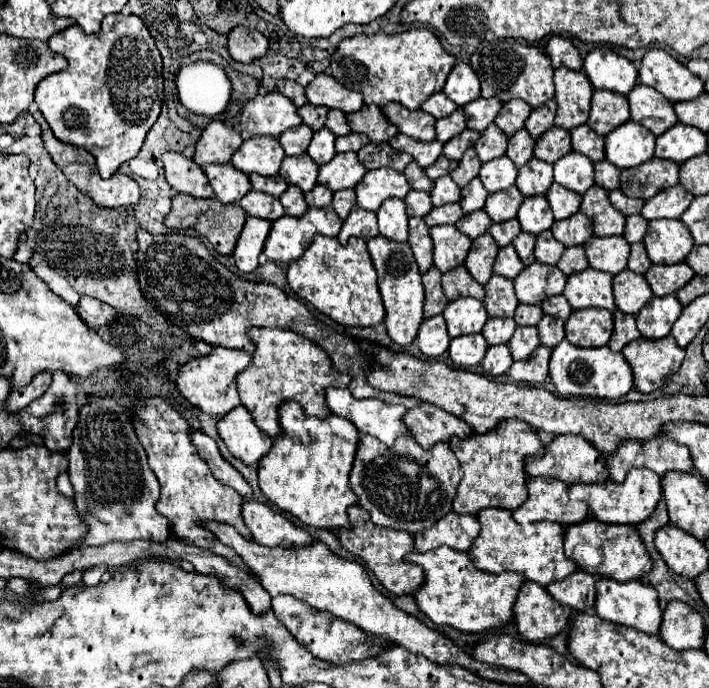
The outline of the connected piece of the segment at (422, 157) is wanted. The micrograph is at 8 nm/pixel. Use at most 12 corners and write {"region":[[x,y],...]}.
{"region":[[398,133],[390,143],[420,167],[442,155],[440,141],[424,143]]}

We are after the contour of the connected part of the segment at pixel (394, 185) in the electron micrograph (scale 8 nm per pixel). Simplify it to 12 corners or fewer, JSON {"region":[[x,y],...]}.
{"region":[[372,169],[354,191],[358,207],[378,211],[384,199],[404,199],[402,173]]}

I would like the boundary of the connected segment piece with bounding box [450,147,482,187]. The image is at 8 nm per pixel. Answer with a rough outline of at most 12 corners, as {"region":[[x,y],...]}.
{"region":[[474,147],[464,153],[450,173],[458,187],[478,177],[482,161]]}

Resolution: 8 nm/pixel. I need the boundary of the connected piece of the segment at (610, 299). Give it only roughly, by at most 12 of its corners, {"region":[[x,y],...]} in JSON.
{"region":[[592,267],[570,275],[574,309],[614,311],[612,275]]}

